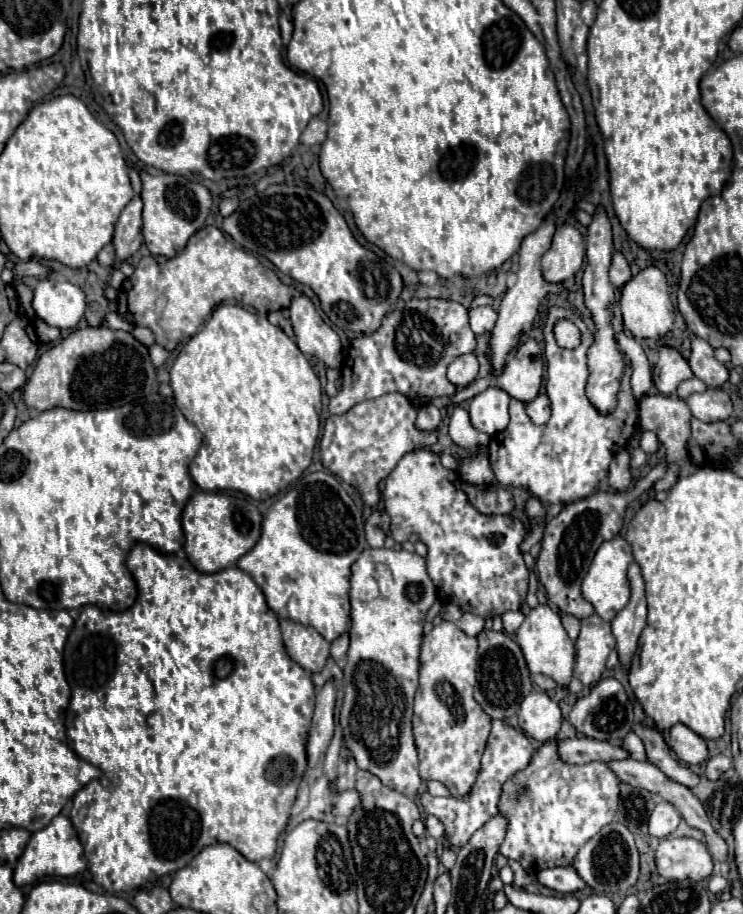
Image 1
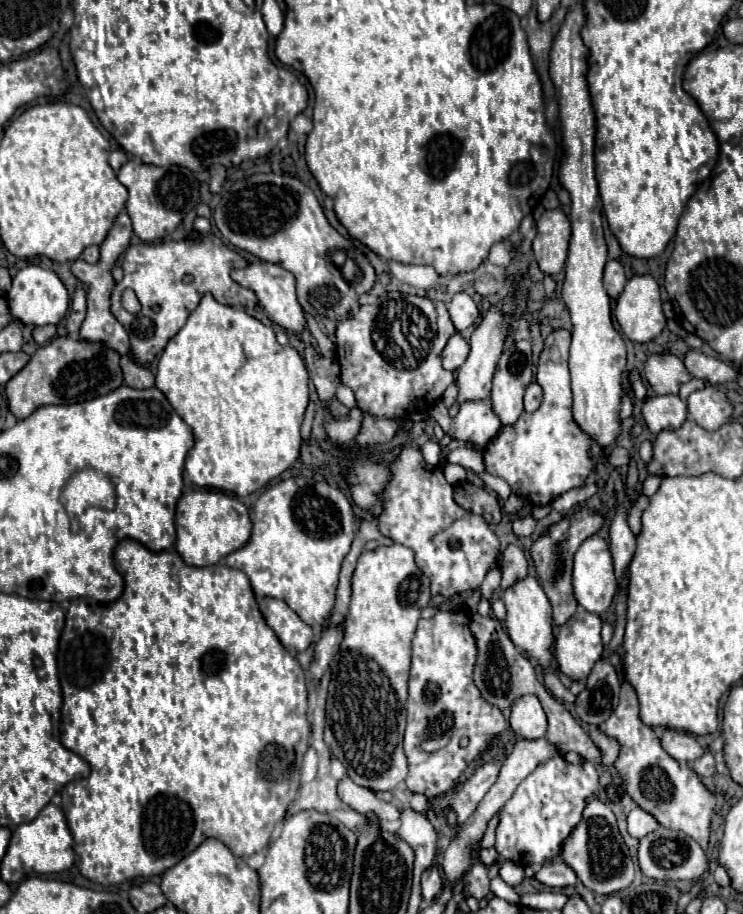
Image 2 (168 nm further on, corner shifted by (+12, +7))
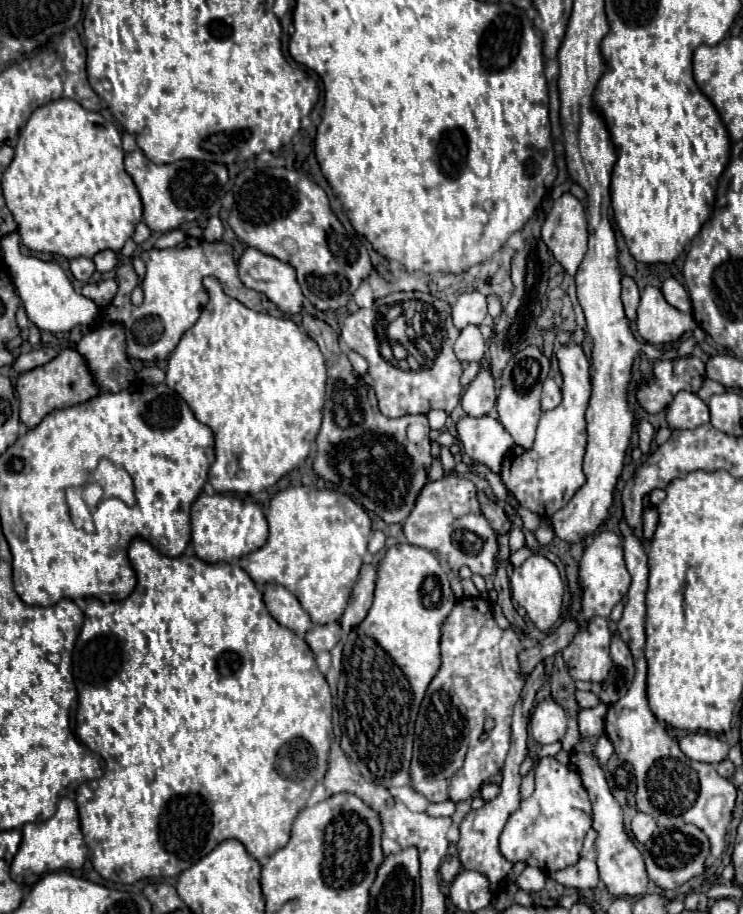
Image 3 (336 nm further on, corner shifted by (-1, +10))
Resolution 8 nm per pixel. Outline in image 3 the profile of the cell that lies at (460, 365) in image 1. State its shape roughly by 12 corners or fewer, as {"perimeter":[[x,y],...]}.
{"perimeter":[[477,326],[461,330],[455,354],[461,362],[481,360],[485,340]]}

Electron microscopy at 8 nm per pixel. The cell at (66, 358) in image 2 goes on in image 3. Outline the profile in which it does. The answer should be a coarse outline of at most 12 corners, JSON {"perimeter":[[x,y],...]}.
{"perimeter":[[71,348],[21,374],[21,422],[35,428],[53,410],[101,392]]}

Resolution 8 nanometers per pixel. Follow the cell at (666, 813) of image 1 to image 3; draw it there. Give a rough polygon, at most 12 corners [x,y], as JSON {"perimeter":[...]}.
{"perimeter":[[637,812],[631,820],[633,838],[641,844],[657,824],[649,814]]}

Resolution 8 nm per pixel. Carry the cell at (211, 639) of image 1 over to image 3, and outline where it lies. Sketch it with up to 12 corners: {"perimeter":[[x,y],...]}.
{"perimeter":[[141,538],[73,650],[105,880],[289,842],[331,692],[239,566]]}

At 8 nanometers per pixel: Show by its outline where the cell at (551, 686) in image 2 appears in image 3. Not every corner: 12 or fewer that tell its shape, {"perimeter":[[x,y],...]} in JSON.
{"perimeter":[[575,692],[581,708],[595,708],[599,698],[593,692]]}

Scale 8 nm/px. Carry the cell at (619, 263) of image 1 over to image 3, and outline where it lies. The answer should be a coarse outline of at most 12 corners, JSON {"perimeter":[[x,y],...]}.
{"perimeter":[[621,278],[623,306],[629,322],[637,318],[639,288],[633,278]]}

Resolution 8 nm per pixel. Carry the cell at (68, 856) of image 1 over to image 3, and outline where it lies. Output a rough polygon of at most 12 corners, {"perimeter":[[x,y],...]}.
{"perimeter":[[77,804],[23,826],[11,864],[17,884],[77,870],[87,858]]}

